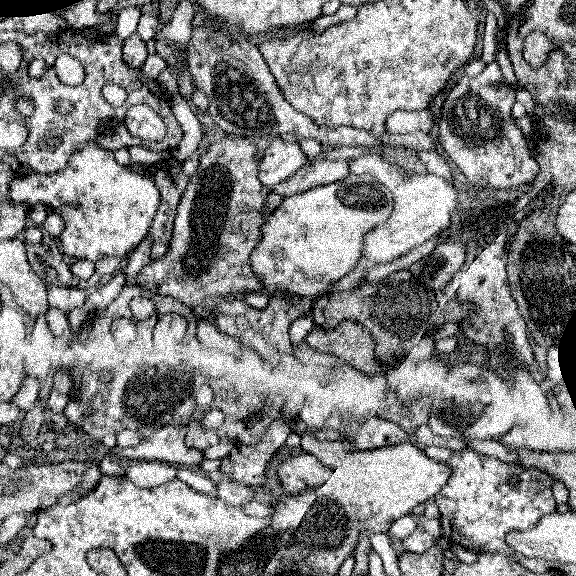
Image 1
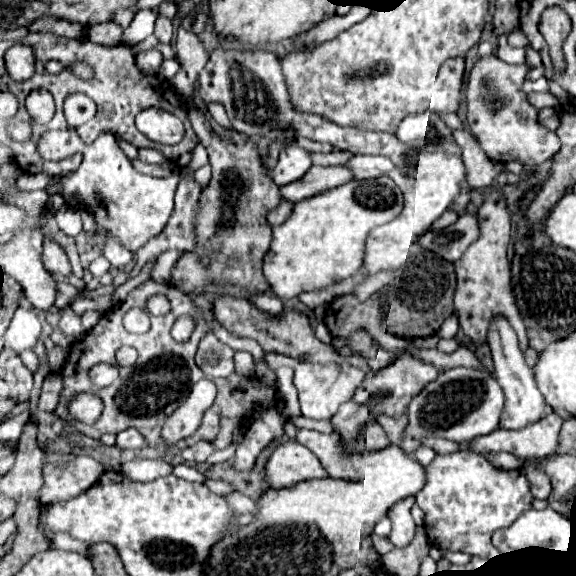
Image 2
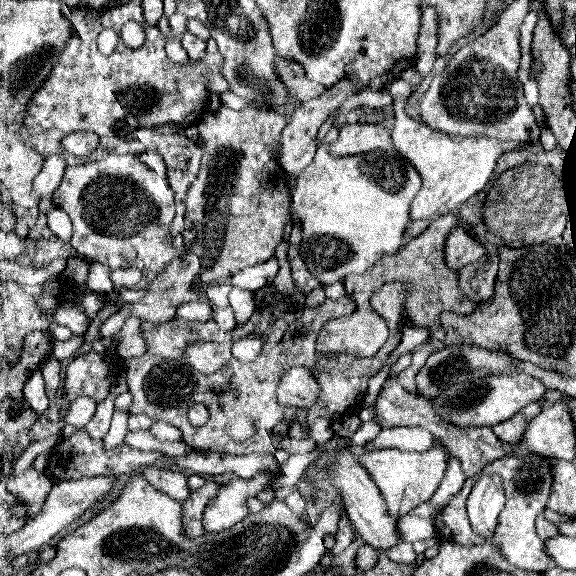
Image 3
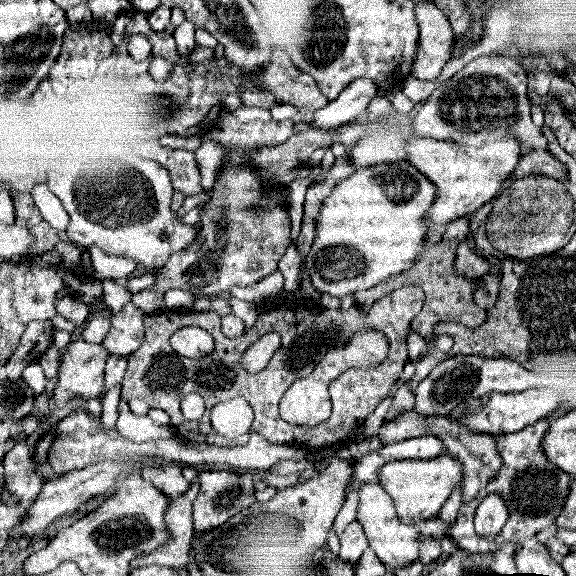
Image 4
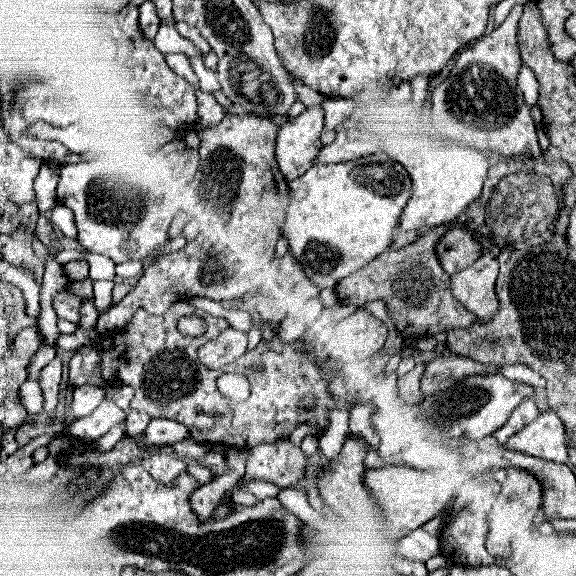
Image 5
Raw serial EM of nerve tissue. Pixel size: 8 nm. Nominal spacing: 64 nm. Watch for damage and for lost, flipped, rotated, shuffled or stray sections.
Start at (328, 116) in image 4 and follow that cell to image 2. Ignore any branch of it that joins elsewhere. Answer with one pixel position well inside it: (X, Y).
(294, 163)

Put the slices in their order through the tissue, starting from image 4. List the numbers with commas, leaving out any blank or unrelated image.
4, 3, 5, 1, 2

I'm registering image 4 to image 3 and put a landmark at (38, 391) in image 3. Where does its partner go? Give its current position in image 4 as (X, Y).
(32, 379)

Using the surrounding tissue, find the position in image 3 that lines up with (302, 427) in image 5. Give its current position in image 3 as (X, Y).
(289, 409)

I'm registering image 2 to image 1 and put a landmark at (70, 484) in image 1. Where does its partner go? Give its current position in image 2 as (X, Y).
(70, 481)

